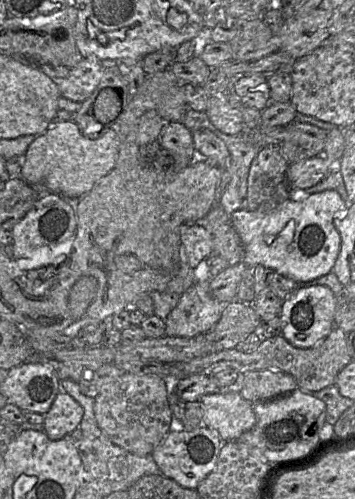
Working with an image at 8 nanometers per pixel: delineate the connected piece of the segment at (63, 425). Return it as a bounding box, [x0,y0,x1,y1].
[44,391,83,440]

